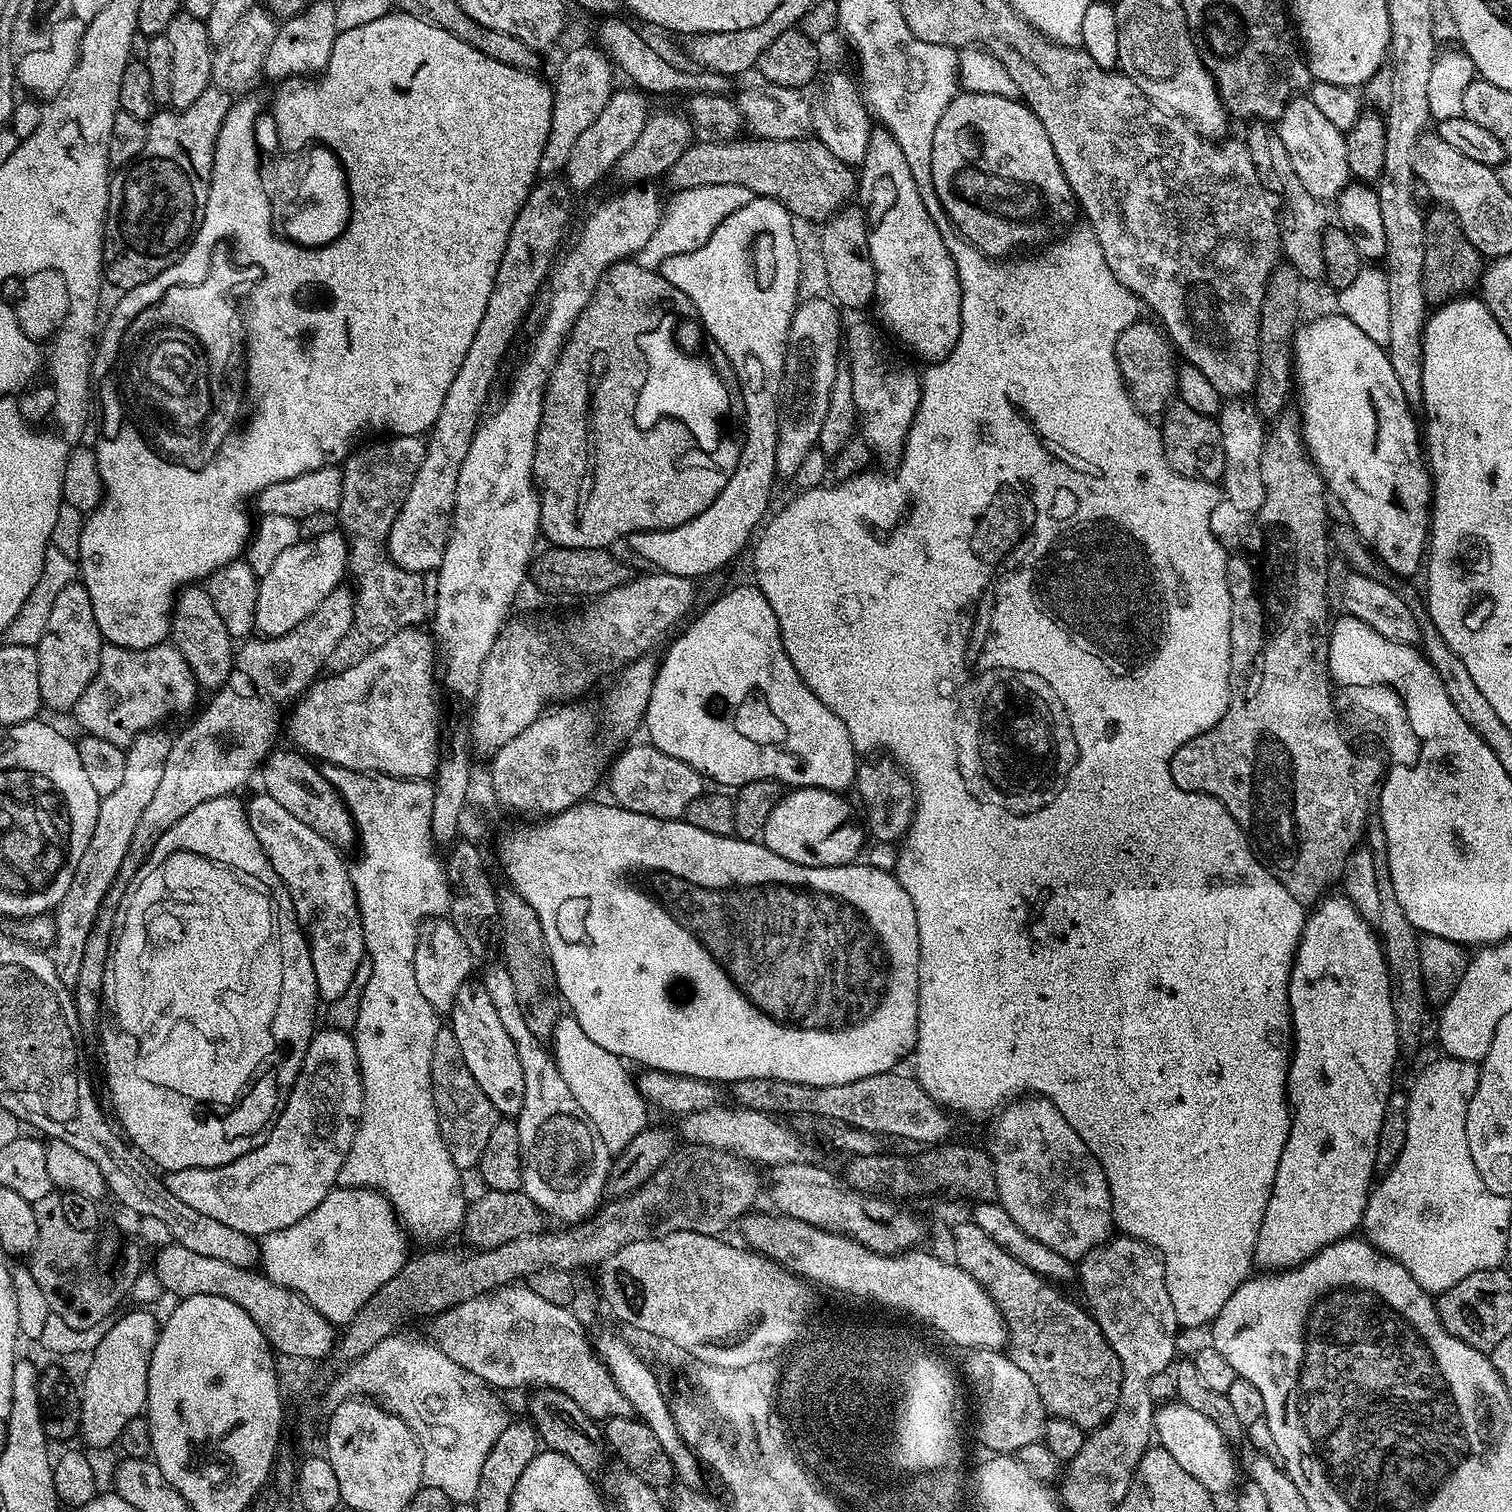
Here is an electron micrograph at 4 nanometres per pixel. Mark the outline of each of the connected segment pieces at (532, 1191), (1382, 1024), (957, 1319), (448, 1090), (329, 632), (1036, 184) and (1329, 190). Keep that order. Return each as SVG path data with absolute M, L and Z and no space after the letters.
M496 962L485 970L482 982L486 986L486 994L490 994L490 1002L498 1013L506 1034L514 1042L514 1050L518 1050L518 1062L522 1065L522 1078L526 1082L526 1094L522 1098L522 1110L515 1117L514 1123L520 1139L520 1157L524 1167L524 1191L539 1208L545 1217L565 1220L565 1225L575 1226L591 1217L601 1207L602 1199L608 1186L608 1174L614 1167L613 1157L606 1150L606 1142L602 1142L602 1134L594 1130L594 1122L586 1118L582 1106L574 1102L570 1094L570 1086L562 1079L556 1065L556 1057L546 1047L545 1041L534 1038L530 1034L530 1026L526 1026L526 1018L522 1018L522 1010L518 1007L518 994L514 994L514 982L508 980L503 963Z
M1343 894L1332 895L1325 895L1311 909L1313 912L1309 916L1307 913L1300 929L1300 943L1296 947L1296 953L1292 959L1292 972L1288 978L1288 1011L1292 1018L1292 1030L1290 1033L1290 1059L1288 1062L1286 1095L1292 1114L1292 1125L1288 1131L1286 1146L1282 1150L1282 1158L1278 1162L1278 1170L1274 1174L1274 1186L1270 1190L1270 1198L1266 1202L1266 1214L1262 1218L1262 1226L1258 1230L1254 1264L1260 1270L1294 1268L1297 1264L1301 1264L1304 1260L1309 1260L1311 1256L1321 1252L1326 1246L1351 1237L1355 1233L1352 1231L1355 1228L1357 1231L1363 1225L1364 1211L1368 1205L1368 1193L1374 1184L1372 1172L1377 1171L1376 1147L1378 1146L1378 1134L1382 1130L1384 1111L1388 1109L1388 1096L1394 1090L1392 1071L1396 1068L1398 1039L1394 1006L1391 1005L1390 978L1387 974L1387 962L1384 958L1382 941L1374 931L1373 925L1362 918L1362 914L1356 910L1356 907L1347 896Z
M756 1210L743 1217L743 1243L751 1251L767 1256L775 1264L781 1264L813 1285L821 1284L824 1288L869 1300L873 1305L888 1301L888 1304L908 1308L916 1316L931 1321L932 1330L949 1336L963 1350L1000 1350L1007 1345L1008 1328L997 1304L987 1290L974 1277L966 1274L959 1264L947 1264L925 1250L883 1256L839 1232L828 1232L825 1228L807 1224L798 1218L768 1212Z
M441 1026L434 1038L430 1078L438 1126L442 1130L446 1150L450 1150L454 1166L462 1170L475 1169L482 1158L482 1150L486 1150L486 1138L490 1138L490 1130L494 1130L498 1114L490 1098L482 1094L482 1086L474 1082L474 1074L470 1074L466 1058L462 1058L462 1050L458 1050L458 1038L454 1038L451 1027Z
M341 586L334 589L294 630L281 636L248 638L235 649L234 668L237 673L248 676L260 696L265 696L272 704L291 705L307 692L308 688L321 675L320 667L336 652L336 647L353 631L353 593Z
M964 90L952 99L934 130L930 178L949 225L953 229L956 227L955 231L967 243L989 258L1008 258L1019 248L1043 245L1049 239L1052 224L1071 225L1072 215L1078 212L1076 198L1062 174L1062 166L1042 122L1023 100L1011 96L974 94Z
M1307 95L1289 99L1280 112L1279 120L1274 124L1276 133L1282 138L1282 146L1290 158L1294 174L1310 190L1315 200L1328 202L1339 196L1340 191L1349 183L1348 163L1346 162L1346 142L1344 133L1318 111L1318 106Z

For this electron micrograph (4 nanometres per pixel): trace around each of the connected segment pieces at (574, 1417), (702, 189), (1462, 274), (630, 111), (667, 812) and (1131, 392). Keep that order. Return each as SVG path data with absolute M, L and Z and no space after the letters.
M537 1388L531 1393L528 1400L528 1412L531 1423L536 1425L536 1434L540 1437L543 1447L549 1452L557 1452L566 1458L570 1458L583 1472L596 1474L596 1471L604 1464L604 1452L606 1453L606 1441L597 1421L591 1420L574 1402L574 1398L566 1398L553 1388Z
M698 186L679 190L673 196L676 197L669 204L667 201L654 234L650 234L646 246L636 253L634 259L638 266L656 270L663 260L674 254L690 254L690 250L698 250L698 246L708 241L710 234L722 221L730 218L734 210L742 210L742 206L754 198L746 186Z
M1443 206L1433 207L1433 212L1430 211L1425 215L1424 218L1424 253L1422 254L1422 286L1424 288L1424 299L1429 305L1439 306L1444 303L1445 300L1455 297L1457 294L1464 294L1467 288L1475 289L1477 287L1480 274L1486 266L1485 257L1481 256L1480 251L1473 246L1472 243L1466 238L1464 231L1460 229L1460 223L1456 220L1456 215L1451 212L1449 208Z
M613 91L606 106L602 106L602 114L598 114L598 118L594 118L594 122L590 122L590 126L582 130L582 134L578 134L578 142L574 142L574 150L570 150L570 158L566 158L562 169L563 179L573 193L580 194L587 188L594 187L600 176L607 172L609 175L615 169L618 158L622 158L622 154L626 154L630 146L634 146L638 134L642 134L642 126L646 126L650 109L639 91L631 91Z
M651 742L632 747L625 747L611 765L610 784L613 796L611 799L619 807L638 814L650 814L663 820L681 819L686 806L690 806L694 798L704 795L706 791L704 777L690 766L686 766L686 762L678 762L678 758L670 758L670 754L662 754Z
M1137 322L1126 326L1116 339L1116 362L1128 397L1132 399L1137 412L1149 418L1155 417L1155 412L1163 413L1169 407L1168 399L1173 399L1176 391L1174 367L1168 361L1174 356L1173 349L1165 333L1155 323L1152 324Z

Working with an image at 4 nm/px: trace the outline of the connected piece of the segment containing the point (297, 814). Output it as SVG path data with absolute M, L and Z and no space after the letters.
M290 748L273 749L269 751L261 765L261 778L265 795L274 798L280 806L285 807L294 818L297 818L298 822L305 823L337 848L355 843L357 835L352 815L339 793L309 757Z

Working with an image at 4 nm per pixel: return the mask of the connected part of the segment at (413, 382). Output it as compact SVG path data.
M392 10L388 15L380 17L374 20L374 22L367 22L364 26L357 26L352 30L346 30L345 32L339 33L332 47L332 53L328 59L328 63L324 65L322 71L319 73L318 79L320 81L317 84L311 84L313 81L308 78L293 78L290 80L283 81L279 85L280 88L276 92L276 97L272 100L272 112L270 112L270 119L276 123L276 134L279 140L279 143L282 145L285 144L288 148L296 148L299 144L304 144L307 140L321 140L322 143L328 147L327 151L331 155L335 156L340 160L340 165L343 168L346 174L347 186L349 188L349 198L351 200L351 212L349 214L349 220L347 226L344 228L344 232L341 233L336 240L330 241L328 244L325 244L321 247L300 247L299 244L289 243L287 240L281 238L279 235L274 233L274 223L272 219L272 213L270 211L270 199L264 193L264 184L260 181L260 164L256 161L256 152L258 153L258 145L256 143L256 134L254 131L254 125L258 119L258 113L252 109L252 104L248 100L239 100L237 99L233 103L231 110L226 114L226 118L222 122L222 128L218 130L218 136L216 138L216 149L212 155L212 180L208 183L208 197L206 198L206 206L204 207L204 215L200 217L200 222L196 226L194 235L191 237L190 243L179 253L178 258L173 259L172 265L169 266L166 270L162 270L162 274L158 274L154 278L150 278L150 282L142 282L142 286L137 288L129 288L123 293L124 296L120 301L114 304L112 308L115 315L106 316L106 323L102 331L98 336L98 343L94 348L94 355L90 360L90 372L104 372L104 368L108 368L108 360L112 360L112 352L115 352L115 345L117 336L120 335L120 330L124 327L125 321L129 317L133 316L133 313L137 312L137 309L144 307L148 304L148 301L152 301L156 296L160 295L160 292L164 291L164 288L167 288L169 284L180 283L181 281L196 281L198 279L198 270L201 267L201 261L203 255L210 255L215 253L220 247L219 244L225 240L226 243L232 244L232 252L234 255L234 260L237 265L243 266L243 264L253 264L258 271L261 272L264 277L255 285L251 285L249 294L248 294L248 305L246 306L246 319L248 320L248 335L249 335L249 348L251 348L251 376L252 376L252 386L257 388L255 390L256 396L260 400L266 402L266 396L270 400L270 408L276 404L276 428L274 430L268 430L268 438L266 444L271 448L278 448L278 456L276 458L260 458L259 461L253 466L251 460L257 460L256 457L249 457L245 459L244 456L237 453L235 457L233 453L225 452L219 457L217 457L216 463L211 464L211 467L206 469L201 469L200 467L195 467L193 472L188 472L186 468L181 470L174 470L168 468L169 464L163 464L161 461L155 461L155 457L152 456L150 452L144 449L143 443L134 438L133 436L123 436L118 441L108 440L108 444L100 444L100 458L96 461L96 466L98 474L100 475L100 486L102 489L102 495L100 498L99 504L97 504L93 512L87 513L83 517L84 525L80 528L80 560L78 556L78 576L82 581L84 589L90 594L90 602L92 603L92 610L94 614L94 622L97 623L97 628L100 631L101 637L107 643L113 644L118 648L129 648L130 650L146 650L147 648L152 648L155 644L163 644L169 639L170 636L170 611L171 605L173 603L174 597L179 593L180 589L185 586L195 585L197 582L203 581L205 578L209 577L212 572L218 571L220 567L224 564L228 564L232 561L235 561L237 557L245 551L246 545L250 540L250 524L248 528L248 516L244 513L244 508L240 503L249 496L249 498L255 497L261 492L266 486L270 486L274 482L288 481L290 478L298 477L299 474L304 474L312 472L315 469L331 467L341 463L345 456L347 456L351 450L357 445L360 441L364 439L373 437L373 436L419 436L423 437L427 433L428 429L432 427L434 418L438 418L438 410L442 410L442 401L446 399L446 390L450 390L450 382L454 382L454 374L458 374L458 366L462 366L462 358L466 358L466 350L470 350L470 342L474 342L474 333L478 330L478 322L482 322L482 313L486 310L486 301L490 298L490 290L494 286L494 274L498 270L498 262L502 262L502 250L506 250L506 238L510 238L510 226L514 226L514 218L518 218L518 210L526 202L528 197L528 190L536 183L538 179L538 171L540 169L540 156L538 155L538 148L542 148L544 143L542 143L542 136L546 136L550 130L550 114L552 113L552 88L550 87L549 81L548 84L543 80L542 77L536 76L535 71L524 72L521 68L515 68L514 66L506 66L504 62L494 62L494 58L486 58L486 54L482 54L482 50L474 50L474 46L466 46L466 42L462 42L462 38L454 38L454 34L450 34L446 30L442 30L438 26L434 26L430 22L426 22L422 18L417 16L411 16L409 12L402 12L399 10Z

